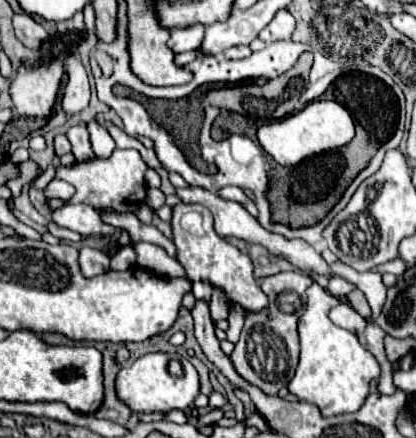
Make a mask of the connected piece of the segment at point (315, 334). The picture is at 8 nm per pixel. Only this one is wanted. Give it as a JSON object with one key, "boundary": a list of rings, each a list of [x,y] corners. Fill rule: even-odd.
{"boundary":[[[316,281],[308,287],[306,295],[308,295],[306,311],[298,323],[302,353],[300,353],[300,363],[298,363],[296,375],[290,381],[288,389],[300,401],[318,405],[322,415],[326,415],[326,417],[358,411],[368,397],[370,381],[380,375],[380,365],[378,365],[376,357],[360,345],[356,333],[342,329],[330,321],[328,313],[332,307],[342,303],[340,297],[330,295]]]}

